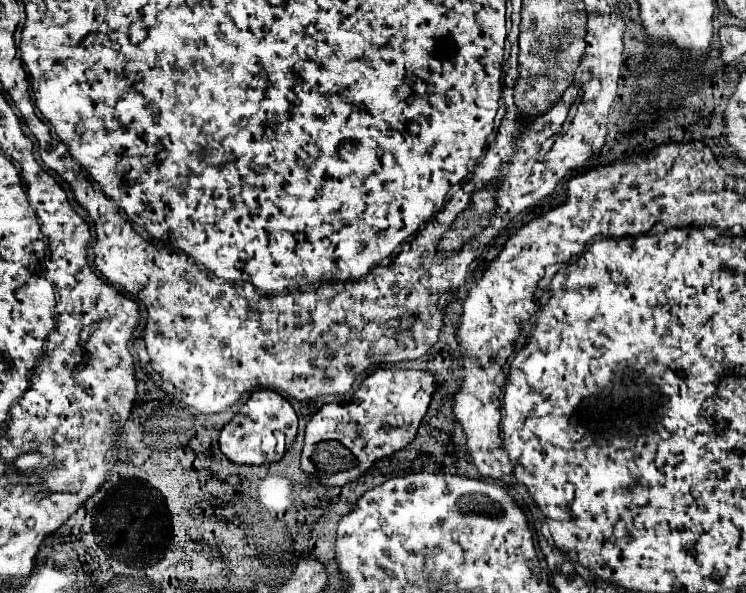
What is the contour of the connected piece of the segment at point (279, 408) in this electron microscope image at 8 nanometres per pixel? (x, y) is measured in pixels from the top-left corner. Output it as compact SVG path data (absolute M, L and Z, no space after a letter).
M256 390L248 398L248 402L240 408L240 412L222 428L218 442L226 458L236 464L270 464L282 458L276 452L274 432L284 432L290 446L296 438L296 428L298 428L298 416L284 396L280 396L274 390Z

